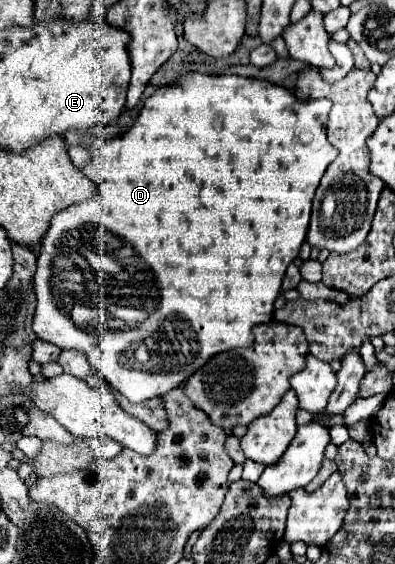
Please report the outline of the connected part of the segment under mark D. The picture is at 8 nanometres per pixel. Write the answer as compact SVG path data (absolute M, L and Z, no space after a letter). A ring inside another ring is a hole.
M182 73L178 75L172 83L156 87L154 95L146 99L142 111L138 113L134 125L120 137L108 139L102 145L96 145L90 153L90 161L84 165L84 173L96 183L96 193L94 197L76 203L64 211L58 211L52 217L52 223L40 243L40 255L38 255L38 271L34 275L34 287L36 287L36 313L32 319L32 331L36 333L38 339L48 341L58 345L60 349L78 349L84 351L90 359L92 365L100 365L98 371L100 375L114 385L124 397L128 397L132 403L140 403L144 399L150 397L160 397L166 391L180 387L196 369L200 369L212 355L220 353L220 351L230 351L230 349L238 349L238 347L248 347L254 341L252 335L252 327L256 323L266 323L272 319L272 311L274 311L274 301L280 293L280 283L282 277L286 273L286 267L298 257L298 251L306 239L306 231L308 231L308 221L310 221L310 207L312 207L312 197L314 191L320 185L322 175L326 173L328 165L336 159L338 151L330 145L328 135L326 135L326 121L328 121L328 113L330 113L330 103L328 101L320 101L320 99L306 99L300 101L292 91L288 91L286 87L274 85L270 81L258 81L258 79L250 79L250 77L240 77L240 75L206 75L206 73ZM112 233L116 237L120 237L122 241L128 243L112 243ZM94 251L98 255L106 255L116 263L116 267L112 267L114 271L102 271L98 267L92 267L92 263L88 263L86 253ZM58 255L68 255L74 261L74 267L78 271L82 271L84 283L82 285L64 285L60 281L60 271L56 267L56 257ZM86 287L96 287L96 295L106 295L106 303L114 303L114 305L124 305L124 307L136 307L148 313L148 319L142 323L142 327L138 329L128 329L128 331L110 331L110 339L88 339L84 337L84 331L80 333L80 327L76 327L74 323L60 323L60 313L68 313L64 311L58 303L72 303L70 297L74 299L74 303L84 303L86 299ZM144 339L160 339L160 369L134 369L134 367L126 367L126 365L112 365L112 363L122 363L124 359L124 351L132 341L144 341Z

